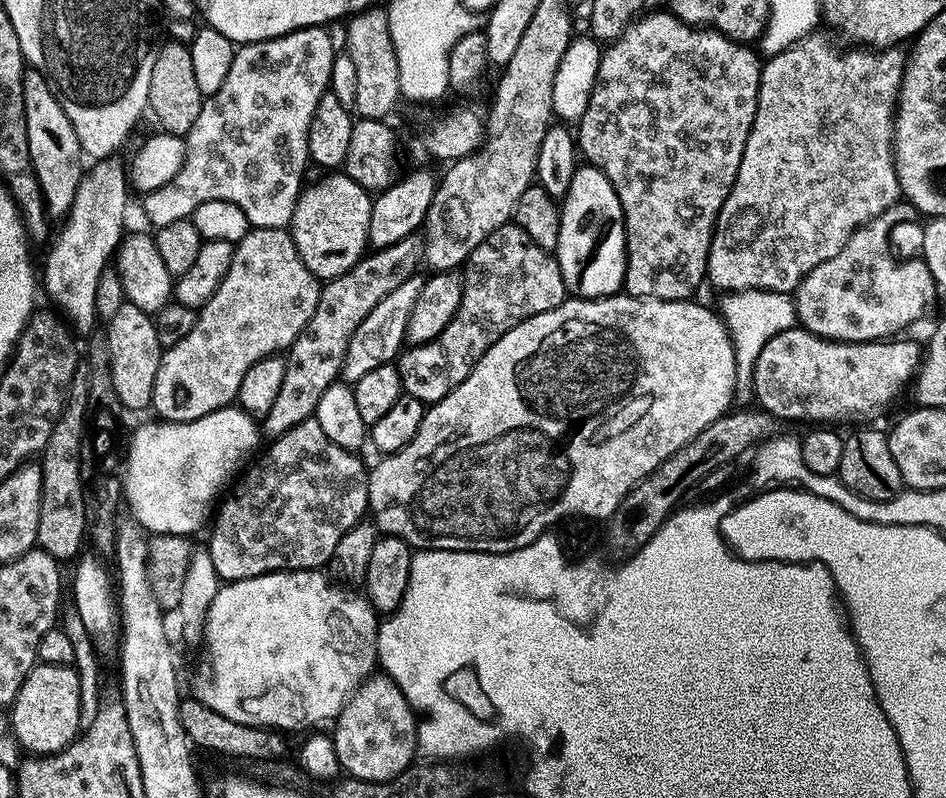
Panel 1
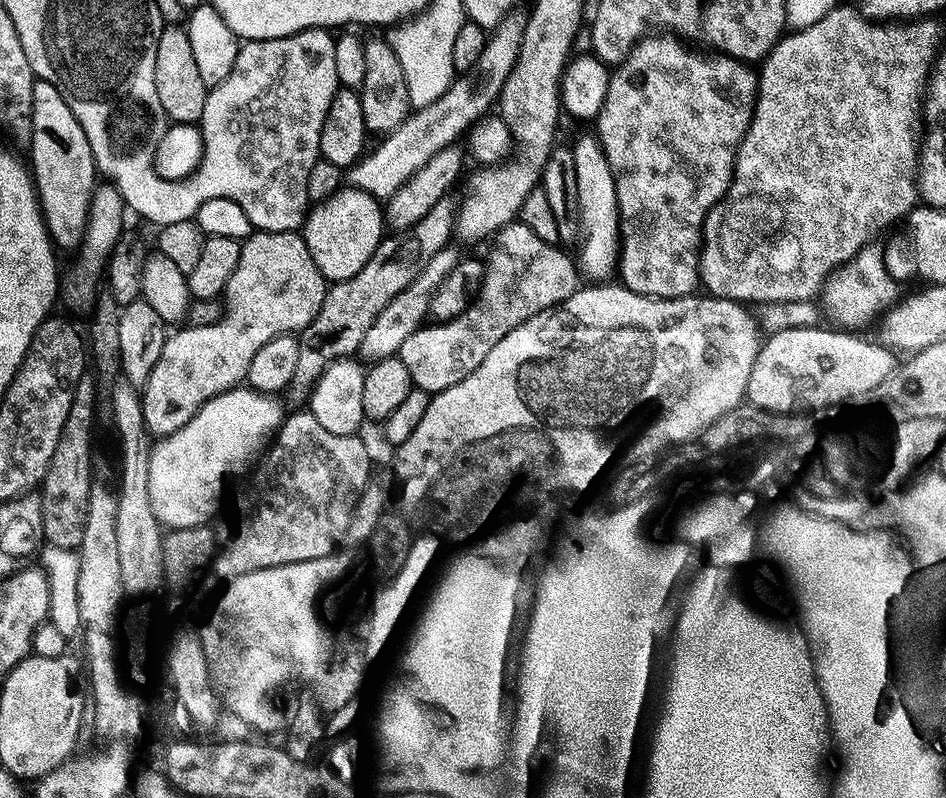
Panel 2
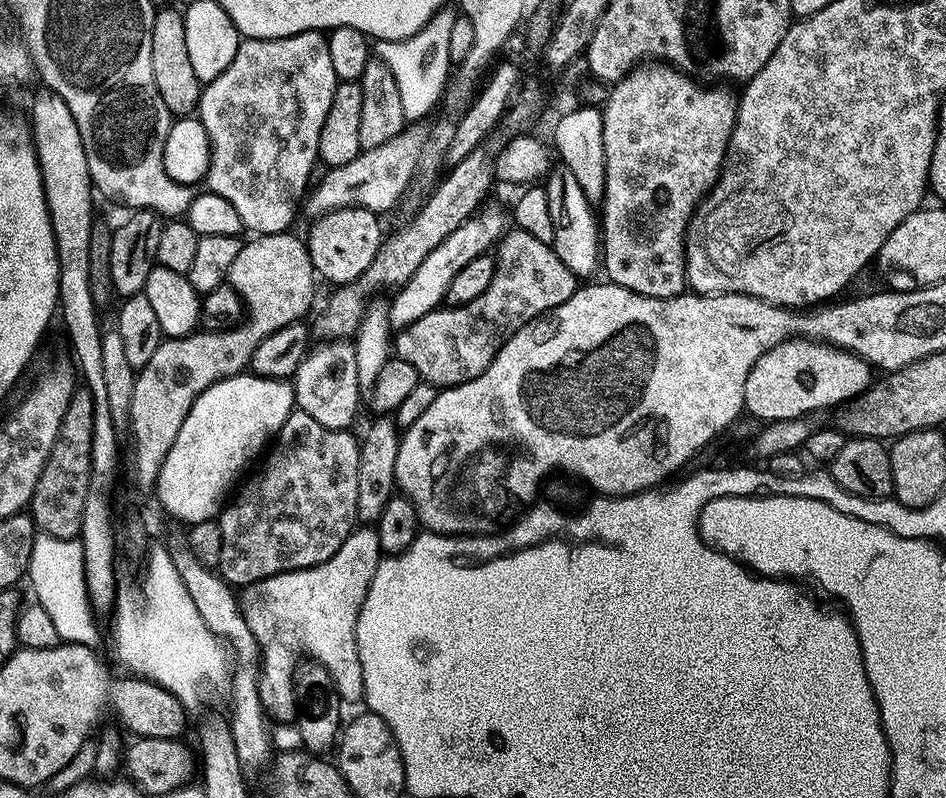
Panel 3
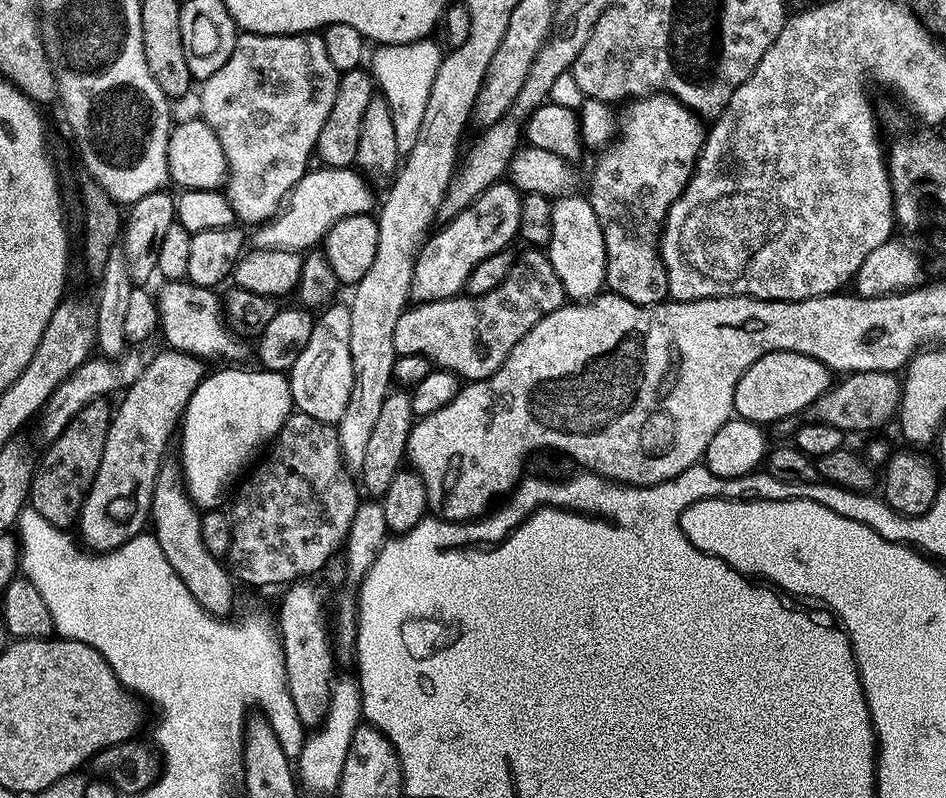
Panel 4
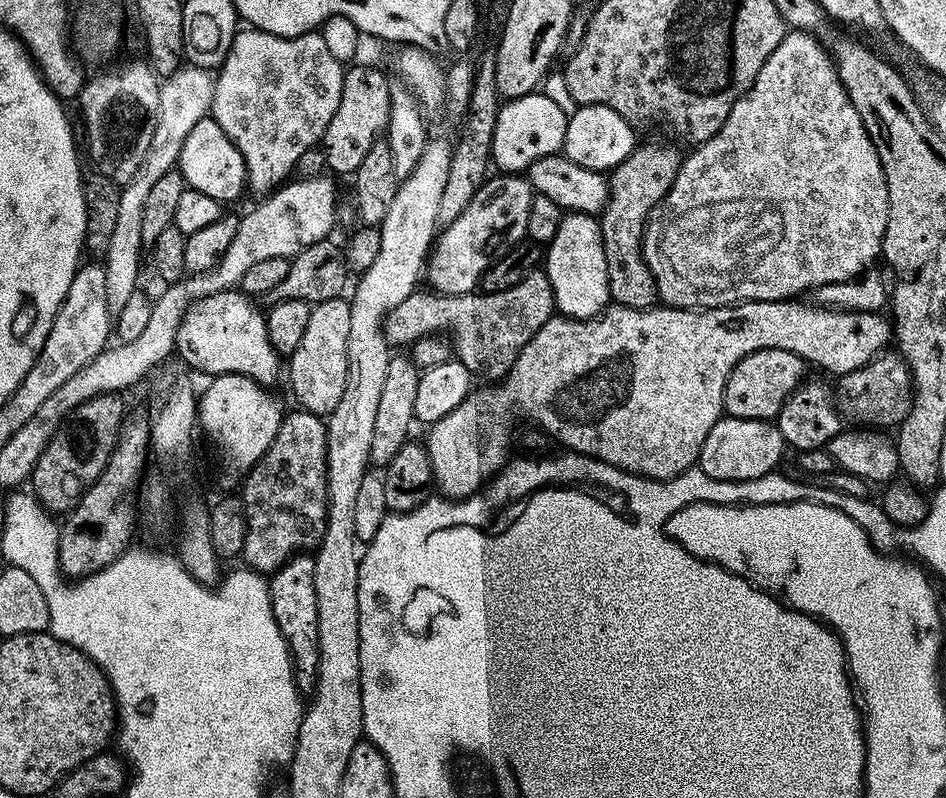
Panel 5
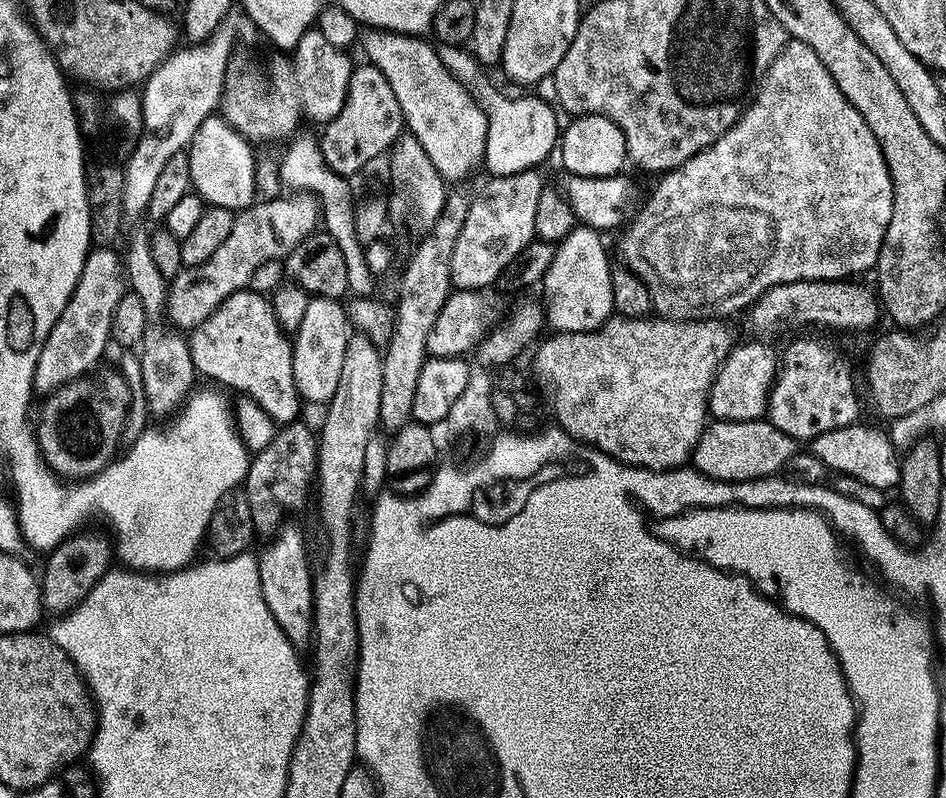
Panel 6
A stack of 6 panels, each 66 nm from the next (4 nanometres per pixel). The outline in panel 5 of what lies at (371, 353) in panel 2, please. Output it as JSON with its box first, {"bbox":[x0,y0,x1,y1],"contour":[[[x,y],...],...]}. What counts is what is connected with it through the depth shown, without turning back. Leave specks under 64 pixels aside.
{"bbox":[426,175,534,295],"contour":[[[496,175],[500,176],[489,177],[477,187],[465,210],[453,222],[447,223],[433,243],[426,280],[441,295],[471,295],[499,253],[523,241],[527,235],[530,202],[534,195],[529,181],[522,176]]]}

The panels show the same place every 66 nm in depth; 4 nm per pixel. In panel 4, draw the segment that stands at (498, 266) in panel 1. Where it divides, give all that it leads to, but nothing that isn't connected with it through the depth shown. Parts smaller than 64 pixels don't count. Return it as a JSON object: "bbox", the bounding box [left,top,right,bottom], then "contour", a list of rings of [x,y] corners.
{"bbox":[394,250,564,381],"contour":[[[540,250],[520,252],[502,286],[490,294],[459,294],[451,299],[413,303],[394,325],[394,350],[397,356],[424,356],[429,365],[453,372],[461,381],[484,380],[506,362],[510,350],[540,319],[564,307],[564,287],[554,274],[554,266]]]}

